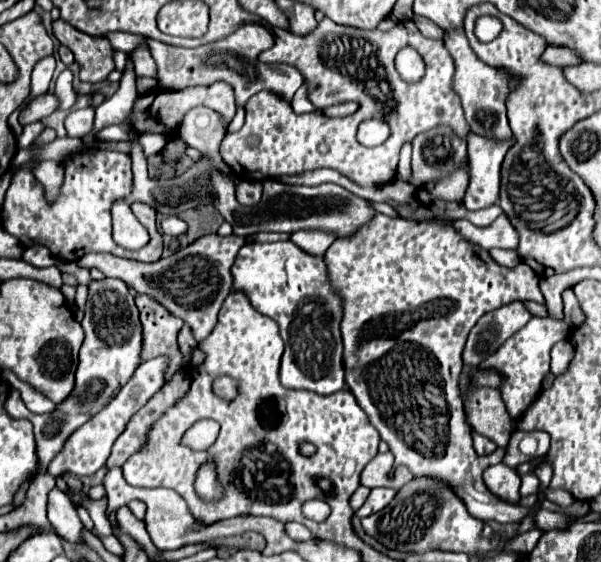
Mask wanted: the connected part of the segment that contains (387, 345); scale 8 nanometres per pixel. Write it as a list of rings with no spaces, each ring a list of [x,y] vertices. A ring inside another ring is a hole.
[[[384,214],[374,216],[374,220],[370,220],[358,236],[354,236],[354,240],[336,240],[326,250],[324,258],[330,282],[344,300],[342,338],[346,384],[362,410],[368,414],[380,438],[390,446],[398,464],[408,466],[414,476],[434,476],[446,480],[464,500],[468,512],[484,522],[494,520],[498,524],[520,524],[526,516],[532,516],[534,528],[542,532],[562,530],[574,524],[578,518],[566,516],[564,512],[510,504],[486,488],[482,472],[488,466],[502,462],[504,450],[498,448],[490,456],[478,456],[474,452],[458,388],[462,372],[460,356],[476,320],[514,300],[534,300],[544,304],[544,296],[538,288],[538,274],[524,262],[514,268],[500,266],[484,248],[470,244],[450,226],[436,222],[410,222]]]

